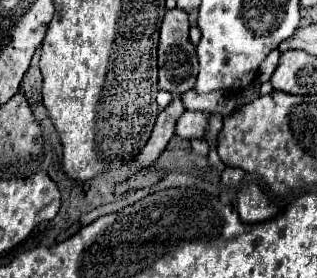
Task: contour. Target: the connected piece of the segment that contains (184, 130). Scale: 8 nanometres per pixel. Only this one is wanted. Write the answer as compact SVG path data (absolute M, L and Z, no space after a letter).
M186 111L176 123L176 135L182 139L206 139L210 115L204 111Z

